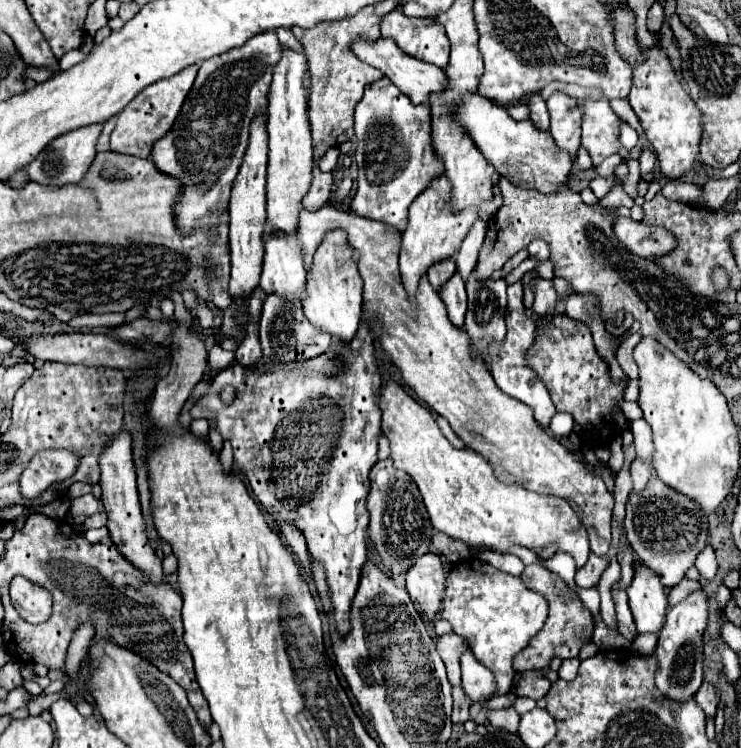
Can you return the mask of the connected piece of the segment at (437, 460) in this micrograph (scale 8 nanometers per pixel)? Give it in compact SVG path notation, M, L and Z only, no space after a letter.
M389 381L379 391L379 407L383 413L381 429L387 435L391 443L391 459L397 469L403 469L413 477L417 483L423 503L429 513L429 521L435 531L441 531L449 535L451 539L463 541L469 547L485 547L495 553L509 553L513 545L529 547L529 549L545 549L555 547L557 553L569 553L575 559L577 567L583 567L591 549L589 549L589 533L585 525L581 523L579 515L571 509L571 505L563 497L553 495L539 495L533 491L527 491L519 485L505 485L497 481L497 477L491 473L491 465L483 461L481 457L475 457L471 449L455 449L437 427L433 415L429 409L419 405L413 397L409 397L397 383Z

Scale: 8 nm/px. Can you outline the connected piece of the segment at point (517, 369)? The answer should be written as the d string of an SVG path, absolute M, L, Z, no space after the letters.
M517 281L513 285L507 287L507 337L503 341L503 345L499 345L499 349L495 349L495 353L491 353L491 375L495 379L495 383L511 397L519 399L521 403L529 405L533 409L535 421L541 427L549 425L549 419L555 413L555 405L549 399L549 393L545 389L545 385L541 383L541 379L525 365L525 351L527 345L531 345L531 341L535 341L535 321L525 313L523 307L523 283Z

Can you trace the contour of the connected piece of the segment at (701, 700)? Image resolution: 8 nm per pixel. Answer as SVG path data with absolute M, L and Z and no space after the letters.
M703 683L699 693L695 693L695 701L697 705L703 709L705 717L707 719L713 719L715 717L715 711L717 711L717 693L715 693L715 687L709 685L709 683Z

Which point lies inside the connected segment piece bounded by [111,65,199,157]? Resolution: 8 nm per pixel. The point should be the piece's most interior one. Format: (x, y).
(150, 116)

